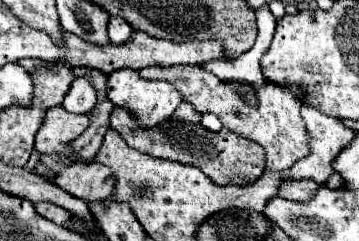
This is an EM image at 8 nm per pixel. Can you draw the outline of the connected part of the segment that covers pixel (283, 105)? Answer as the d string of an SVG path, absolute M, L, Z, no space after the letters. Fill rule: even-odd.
M176 65L176 67L146 67L140 71L142 79L162 79L168 83L176 83L178 93L182 95L182 101L188 101L198 113L214 113L226 129L232 133L246 137L266 151L266 169L268 171L284 171L290 169L298 159L306 157L308 153L308 141L306 141L306 125L300 115L300 101L298 97L280 85L268 83L266 87L258 89L258 107L246 105L226 83L222 83L216 75L202 67L190 67L190 65Z

